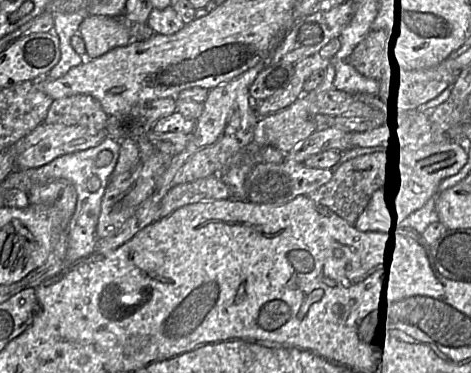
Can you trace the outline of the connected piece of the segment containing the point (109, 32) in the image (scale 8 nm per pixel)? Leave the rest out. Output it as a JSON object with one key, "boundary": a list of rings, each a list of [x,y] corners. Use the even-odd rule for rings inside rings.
{"boundary":[[[88,16],[81,23],[79,34],[85,42],[86,52],[90,59],[99,58],[133,41],[126,25],[119,19],[109,16]]]}

